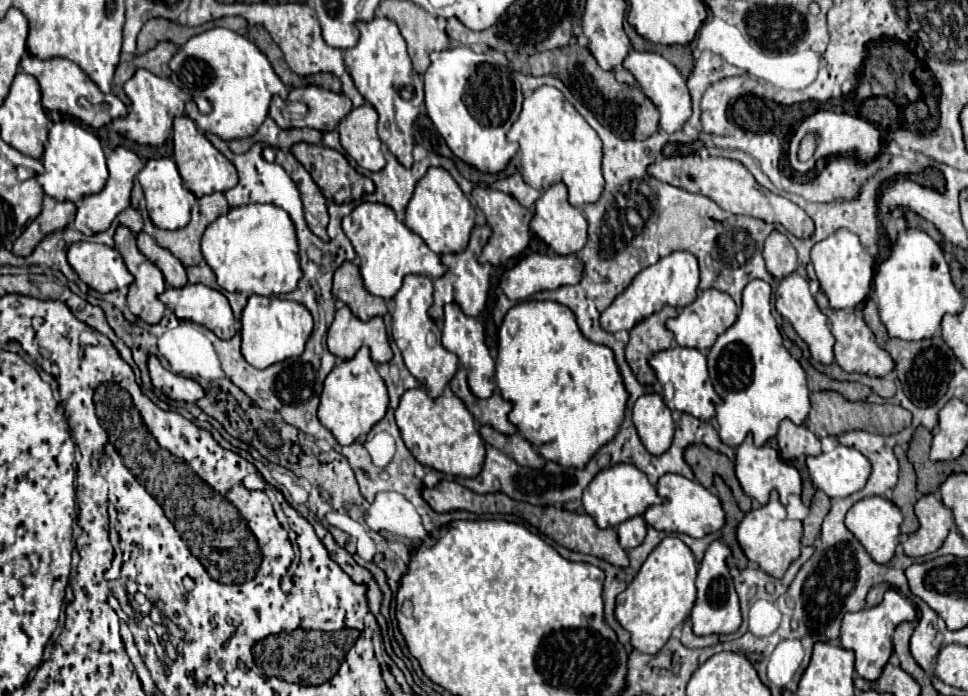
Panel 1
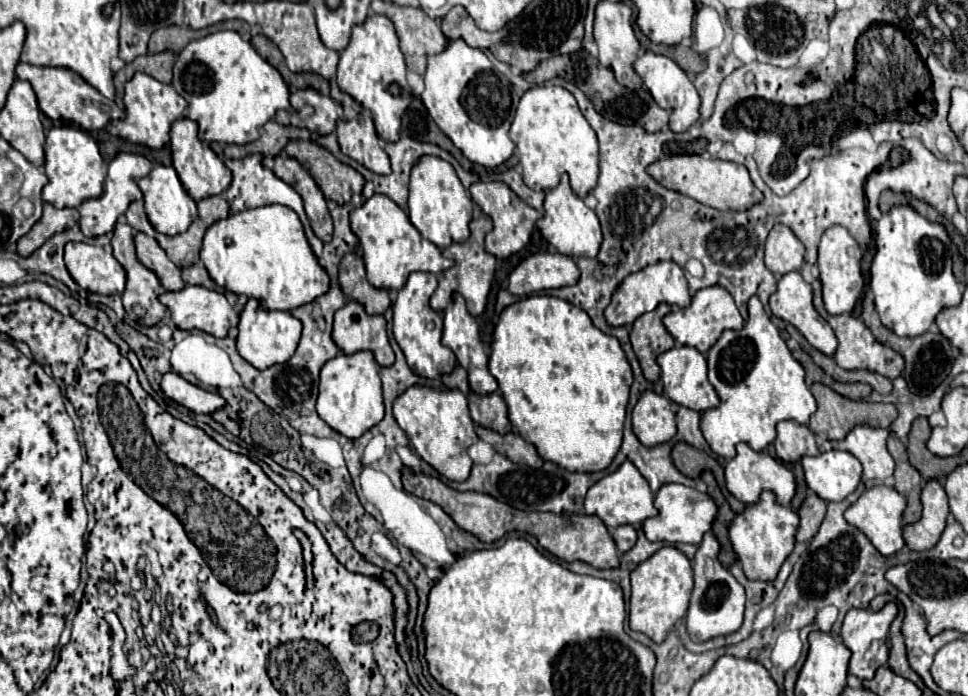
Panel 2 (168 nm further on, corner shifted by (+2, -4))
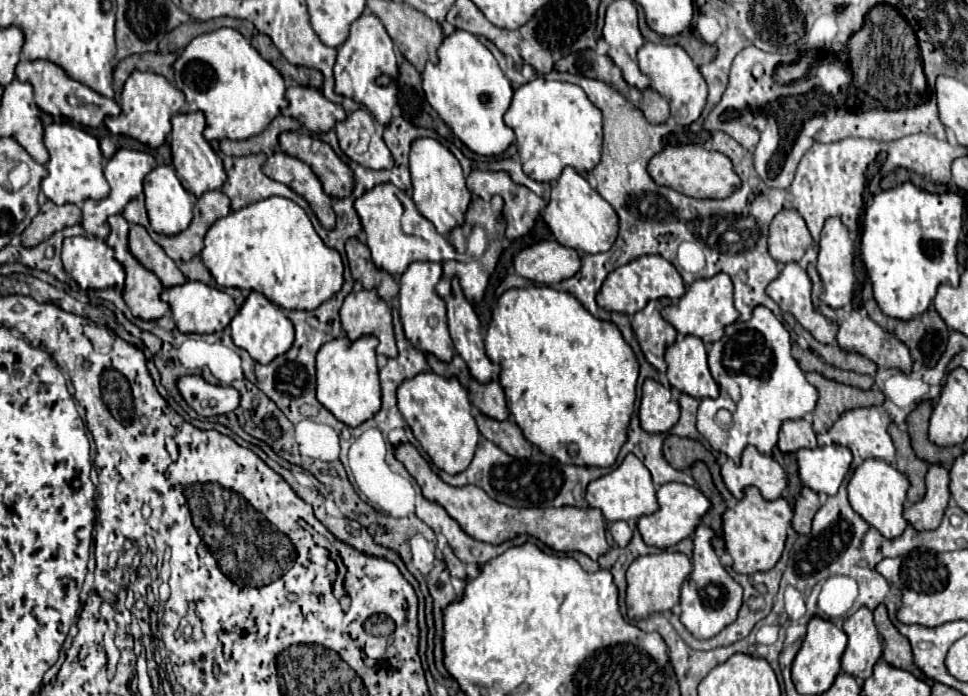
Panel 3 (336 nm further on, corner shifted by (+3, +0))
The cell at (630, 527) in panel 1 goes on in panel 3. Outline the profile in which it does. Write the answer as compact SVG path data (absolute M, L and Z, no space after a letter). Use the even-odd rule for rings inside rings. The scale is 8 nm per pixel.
M615 521L609 527L609 533L611 533L613 543L619 545L619 547L627 547L629 541L631 541L631 537L633 537L633 531L631 531L631 527L625 521Z

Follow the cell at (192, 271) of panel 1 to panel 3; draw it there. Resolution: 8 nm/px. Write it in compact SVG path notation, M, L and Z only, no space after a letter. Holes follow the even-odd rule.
M193 257L191 261L179 261L177 265L179 265L179 269L183 271L183 275L189 281L201 281L205 285L215 285L211 273L205 269L205 265L203 265L203 261L199 257Z

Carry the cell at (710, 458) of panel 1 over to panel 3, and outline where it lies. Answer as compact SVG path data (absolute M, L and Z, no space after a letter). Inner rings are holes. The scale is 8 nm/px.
M669 435L669 437L665 439L663 453L665 453L665 459L669 461L669 465L675 467L675 469L687 469L687 467L691 467L695 461L703 461L703 463L709 467L709 471L711 471L711 475L713 475L713 481L715 481L717 489L721 491L727 507L735 505L735 497L733 497L733 495L729 493L729 489L725 487L715 457L713 457L699 441L683 439L683 437L677 437L677 435Z

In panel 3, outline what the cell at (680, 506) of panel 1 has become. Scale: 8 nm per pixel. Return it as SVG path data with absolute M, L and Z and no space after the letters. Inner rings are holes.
M665 483L661 485L661 489L657 491L657 501L659 501L659 511L655 511L653 515L645 515L639 519L637 529L641 531L641 537L647 545L665 549L671 547L687 537L691 537L697 529L697 525L701 523L703 515L709 511L709 499L697 489L697 487L689 487L685 483Z

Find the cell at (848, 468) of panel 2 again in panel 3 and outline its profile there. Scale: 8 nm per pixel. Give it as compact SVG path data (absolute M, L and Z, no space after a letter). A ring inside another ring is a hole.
M825 445L815 449L799 449L799 477L805 487L811 487L815 493L835 495L845 475L853 455L843 445Z

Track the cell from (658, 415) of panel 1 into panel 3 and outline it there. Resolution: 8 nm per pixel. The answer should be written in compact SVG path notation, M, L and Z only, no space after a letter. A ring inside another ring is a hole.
M653 379L643 383L639 421L647 433L667 433L679 421L679 405L673 401L671 391Z

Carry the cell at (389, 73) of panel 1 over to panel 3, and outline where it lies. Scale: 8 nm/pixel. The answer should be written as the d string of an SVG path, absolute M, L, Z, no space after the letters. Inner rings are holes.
M365 11L357 21L353 21L347 41L337 49L335 89L343 97L365 105L381 125L387 125L393 117L393 107L397 105L397 77L399 65L395 59L393 41L379 17L371 11Z

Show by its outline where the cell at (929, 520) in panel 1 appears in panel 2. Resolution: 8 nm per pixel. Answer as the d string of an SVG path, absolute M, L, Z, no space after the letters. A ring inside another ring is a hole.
M932 479L922 489L922 517L916 523L904 525L904 541L912 551L932 549L948 519L948 497L940 481Z

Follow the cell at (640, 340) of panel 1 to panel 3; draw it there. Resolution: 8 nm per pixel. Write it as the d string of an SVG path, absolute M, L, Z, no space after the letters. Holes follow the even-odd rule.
M649 301L645 309L633 315L631 325L633 325L633 333L647 361L659 373L665 373L667 365L665 365L663 355L665 355L665 349L669 347L669 335L671 335L671 343L675 343L677 331L673 329L673 325L669 329L669 323L661 317L659 306L658 301Z

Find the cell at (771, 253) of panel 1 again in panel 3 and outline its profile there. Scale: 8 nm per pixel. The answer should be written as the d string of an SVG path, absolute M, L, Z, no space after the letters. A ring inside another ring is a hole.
M793 209L777 213L769 225L769 255L779 263L799 261L811 247L811 233Z

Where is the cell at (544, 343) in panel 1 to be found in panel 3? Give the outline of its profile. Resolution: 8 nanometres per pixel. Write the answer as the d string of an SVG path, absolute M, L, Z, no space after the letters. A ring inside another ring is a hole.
M547 285L509 289L493 309L485 349L487 357L501 365L499 383L505 389L507 407L531 445L567 465L611 467L615 463L633 415L639 365L613 323L595 319L571 293Z

